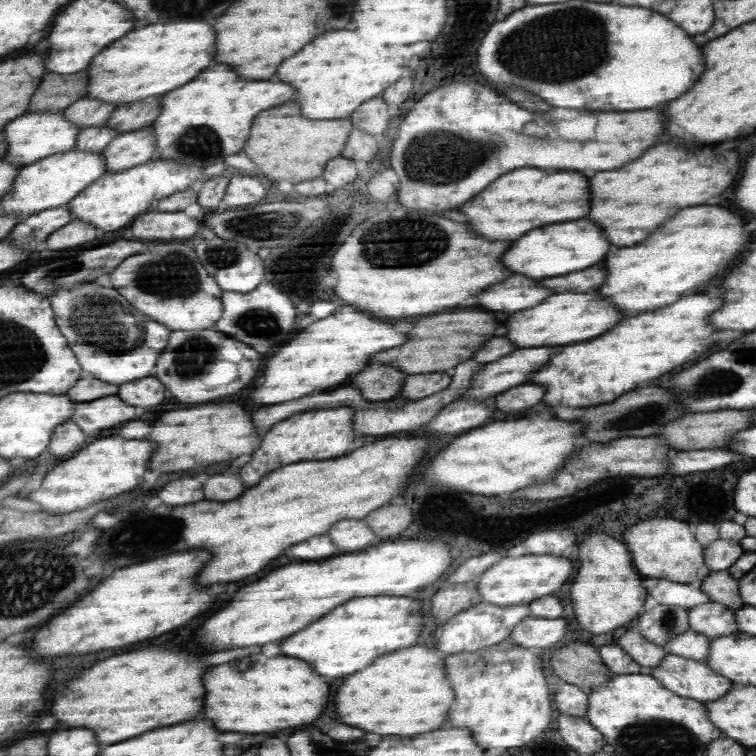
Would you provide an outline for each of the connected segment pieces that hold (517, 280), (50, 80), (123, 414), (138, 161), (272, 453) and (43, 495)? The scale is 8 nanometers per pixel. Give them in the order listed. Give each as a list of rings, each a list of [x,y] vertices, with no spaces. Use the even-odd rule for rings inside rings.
[[[510,276],[502,286],[490,286],[482,298],[478,298],[478,308],[490,312],[518,312],[540,304],[550,292],[538,282],[526,276]]]
[[[46,74],[46,82],[42,82],[42,90],[34,94],[34,106],[30,112],[61,112],[72,103],[85,96],[88,78],[82,74]]]
[[[110,396],[100,398],[98,402],[80,402],[73,420],[86,436],[90,436],[132,418],[136,418],[136,408],[124,404],[118,396]]]
[[[152,125],[142,130],[117,134],[100,152],[104,156],[107,172],[130,170],[152,160],[156,150],[155,139]]]
[[[340,406],[340,410],[326,408],[326,410],[294,414],[292,418],[274,424],[266,432],[266,438],[262,438],[262,450],[256,450],[252,454],[252,460],[240,468],[242,482],[246,482],[246,488],[252,488],[262,480],[262,476],[284,464],[306,462],[306,460],[330,460],[342,456],[348,450],[348,446],[354,442],[354,432],[350,426],[352,417],[354,410],[350,410],[348,406]]]
[[[100,438],[76,451],[76,456],[68,458],[66,462],[52,468],[42,480],[40,490],[28,494],[28,500],[38,502],[42,513],[68,514],[72,510],[84,510],[98,500],[112,498],[122,492],[130,492],[134,486],[142,482],[142,474],[146,472],[146,462],[150,452],[156,448],[154,442],[148,440],[122,440],[122,438]]]

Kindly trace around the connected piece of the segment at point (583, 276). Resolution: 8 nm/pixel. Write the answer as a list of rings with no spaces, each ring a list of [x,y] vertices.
[[[590,268],[590,270],[580,270],[580,272],[574,272],[574,274],[564,274],[560,278],[546,278],[542,280],[540,284],[546,286],[548,290],[560,294],[560,292],[570,292],[574,290],[576,294],[584,294],[592,288],[598,288],[604,280],[604,270],[600,268]]]

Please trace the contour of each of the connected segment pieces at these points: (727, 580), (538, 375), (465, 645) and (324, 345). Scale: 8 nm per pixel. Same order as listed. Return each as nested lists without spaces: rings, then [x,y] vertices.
[[[727,570],[710,574],[710,578],[700,582],[698,586],[710,596],[710,601],[723,604],[732,611],[745,604],[745,600],[741,598],[738,579],[734,578]]]
[[[692,294],[690,298],[682,298],[682,302],[674,302],[674,306],[626,318],[622,326],[614,326],[614,330],[602,334],[602,338],[580,342],[578,346],[564,346],[558,354],[554,350],[544,368],[536,370],[528,382],[538,386],[544,384],[544,404],[548,406],[558,402],[570,408],[586,408],[614,402],[640,382],[672,372],[672,368],[688,360],[698,360],[700,354],[712,346],[708,336],[714,330],[706,324],[706,318],[722,304],[720,298]]]
[[[480,602],[468,610],[451,616],[448,622],[438,626],[438,630],[434,632],[434,638],[436,638],[436,644],[442,648],[436,648],[436,650],[438,654],[458,654],[500,645],[513,634],[514,628],[521,624],[522,620],[532,615],[532,612],[528,604],[504,607],[496,606],[494,603]]]
[[[342,306],[332,316],[316,320],[304,332],[296,334],[286,346],[280,346],[266,358],[266,370],[262,370],[262,382],[246,394],[254,404],[280,404],[303,398],[306,394],[320,392],[324,388],[336,388],[350,372],[360,372],[368,366],[368,358],[380,350],[396,348],[406,342],[402,332],[392,330],[392,324],[366,316],[354,306]]]

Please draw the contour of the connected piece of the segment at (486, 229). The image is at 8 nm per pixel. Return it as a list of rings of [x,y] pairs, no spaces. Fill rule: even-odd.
[[[522,168],[504,174],[490,186],[490,190],[482,190],[474,202],[466,202],[460,206],[460,212],[466,214],[468,224],[482,234],[482,238],[494,240],[516,240],[532,228],[540,228],[544,224],[558,224],[566,220],[578,220],[588,214],[590,208],[590,192],[586,176],[578,172],[550,172],[550,170],[534,170]]]

